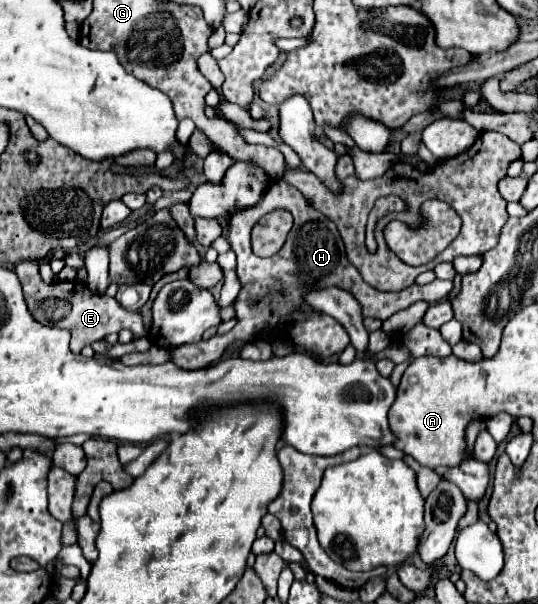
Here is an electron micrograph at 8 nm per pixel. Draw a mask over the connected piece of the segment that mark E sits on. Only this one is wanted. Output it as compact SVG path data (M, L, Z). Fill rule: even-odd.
M20 262L16 266L16 276L22 282L24 290L24 300L28 304L30 314L34 316L36 322L44 326L58 326L66 328L72 334L72 352L78 354L84 346L102 340L108 334L120 332L122 328L130 328L138 338L144 334L144 322L140 312L130 312L118 306L116 298L110 296L100 296L94 294L86 288L84 282L54 282L54 284L44 284L38 274L38 262Z

